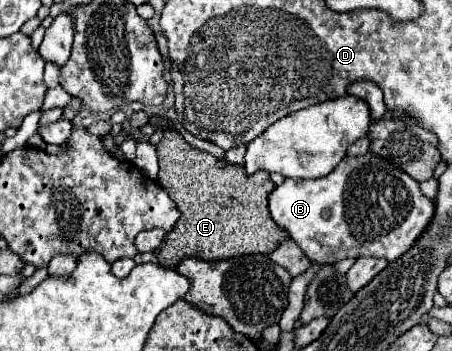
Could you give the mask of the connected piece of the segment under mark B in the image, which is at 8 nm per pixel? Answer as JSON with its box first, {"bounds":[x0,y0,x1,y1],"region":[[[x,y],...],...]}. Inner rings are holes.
{"bounds":[269,152,435,264],"region":[[[367,152],[363,156],[345,156],[325,178],[285,178],[285,182],[275,186],[275,190],[269,194],[269,210],[273,220],[289,232],[311,262],[335,264],[339,260],[359,256],[377,256],[393,262],[413,248],[415,240],[425,232],[427,224],[435,216],[435,202],[423,196],[419,182],[415,182],[409,174],[395,168],[375,152]]]}

